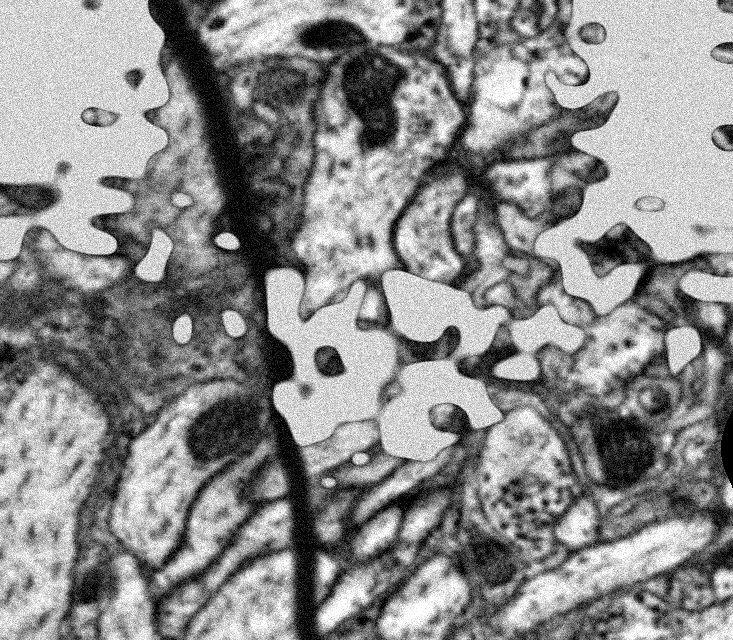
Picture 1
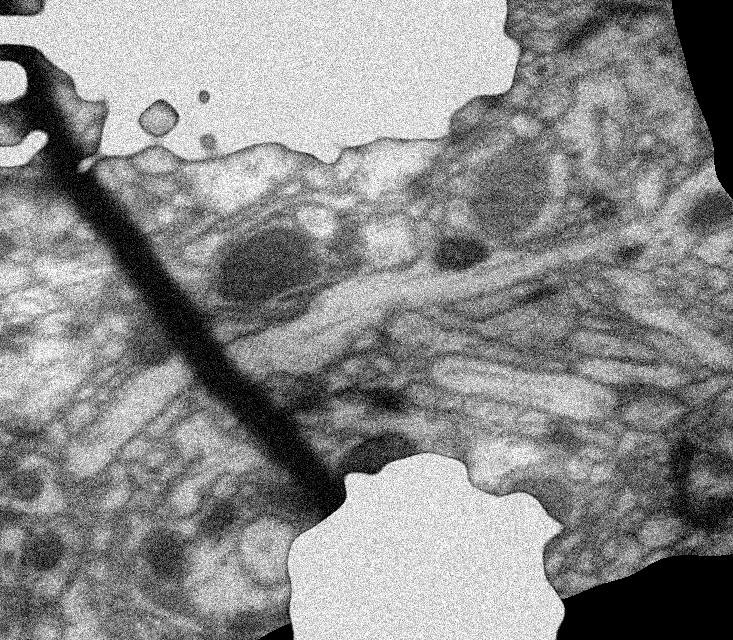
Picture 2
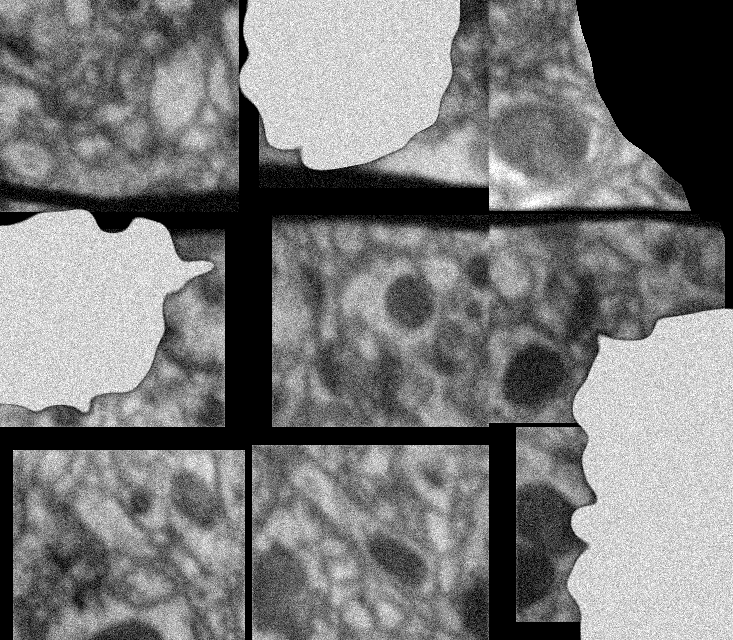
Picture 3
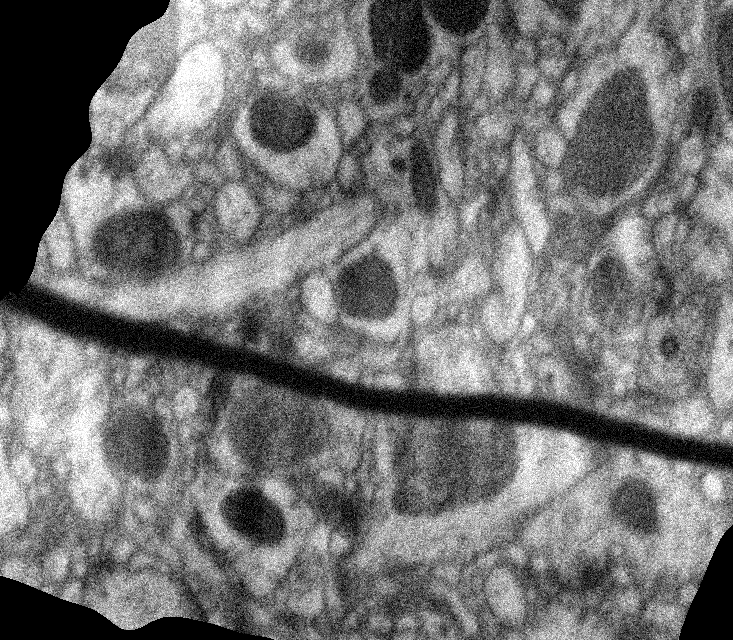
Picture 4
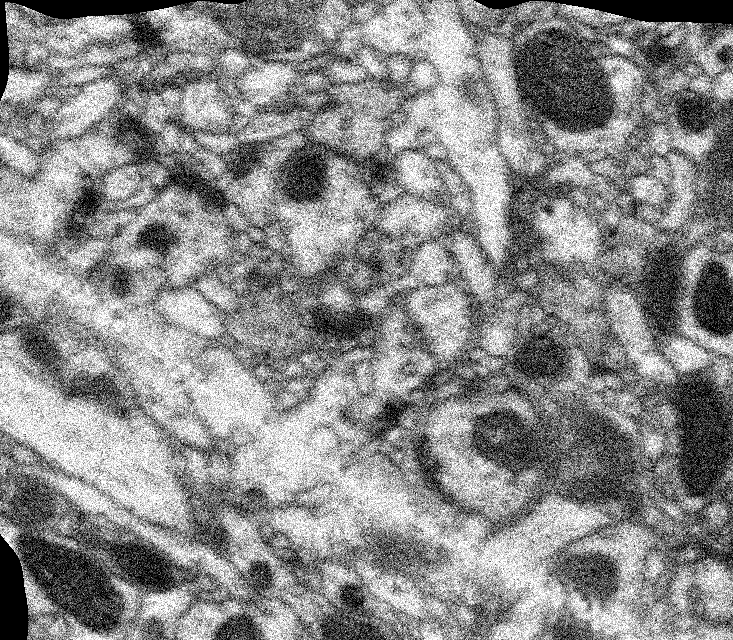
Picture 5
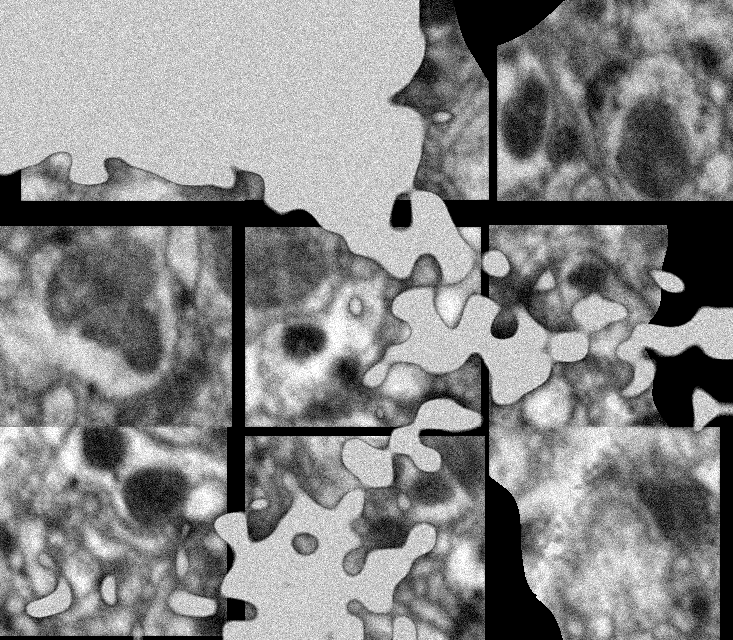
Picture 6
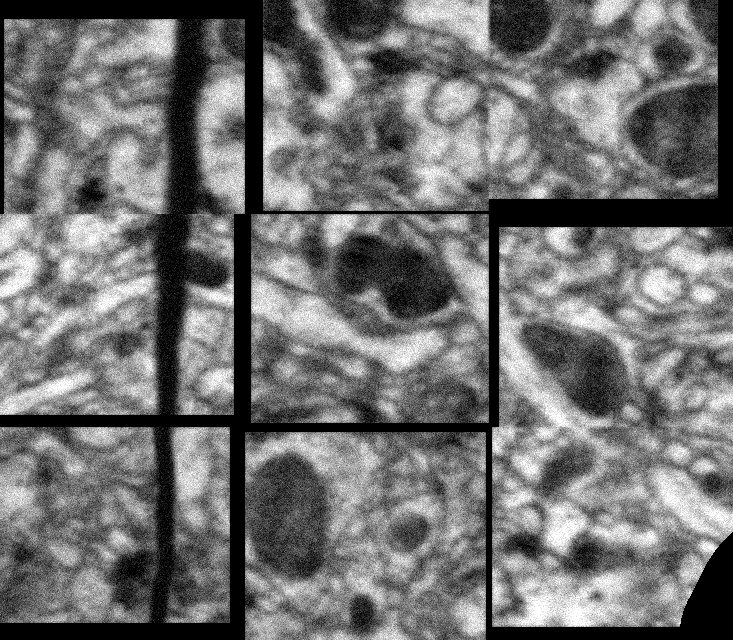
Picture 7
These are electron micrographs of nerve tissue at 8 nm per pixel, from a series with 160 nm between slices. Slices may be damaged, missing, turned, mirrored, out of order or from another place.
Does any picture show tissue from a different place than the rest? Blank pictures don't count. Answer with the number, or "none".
1

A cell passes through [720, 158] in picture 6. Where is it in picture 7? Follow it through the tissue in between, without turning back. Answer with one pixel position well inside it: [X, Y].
[504, 427]

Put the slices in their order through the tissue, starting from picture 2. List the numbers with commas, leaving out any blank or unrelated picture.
2, 7, 6, 4, 3, 5

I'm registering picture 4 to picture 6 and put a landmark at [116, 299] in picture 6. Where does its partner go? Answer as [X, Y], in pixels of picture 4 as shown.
[440, 444]

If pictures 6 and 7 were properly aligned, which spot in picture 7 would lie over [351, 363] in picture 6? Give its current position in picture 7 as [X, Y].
[85, 179]

